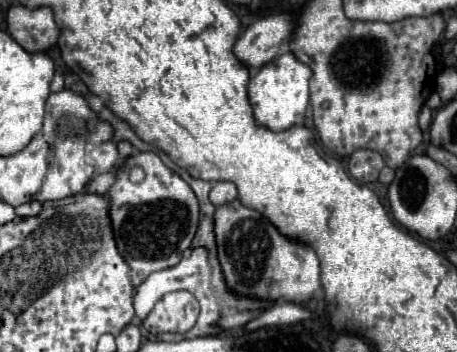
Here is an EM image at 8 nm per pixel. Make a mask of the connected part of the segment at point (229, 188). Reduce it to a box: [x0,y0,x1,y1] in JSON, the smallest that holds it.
[209,181,237,207]

